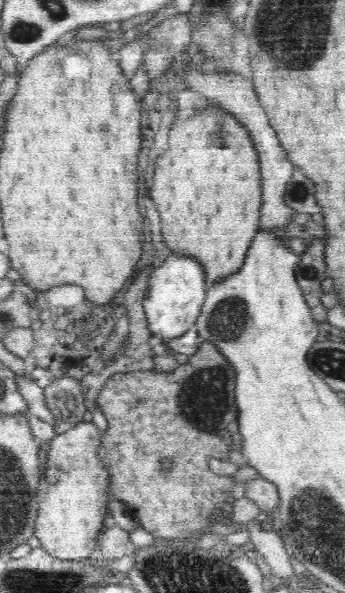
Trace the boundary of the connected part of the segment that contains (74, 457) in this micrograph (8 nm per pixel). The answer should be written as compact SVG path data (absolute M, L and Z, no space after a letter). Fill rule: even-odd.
M82 421L76 427L55 435L47 453L46 474L41 479L34 535L41 547L61 560L81 560L98 549L100 531L107 514L106 495L109 473L99 455L101 431L94 422Z

